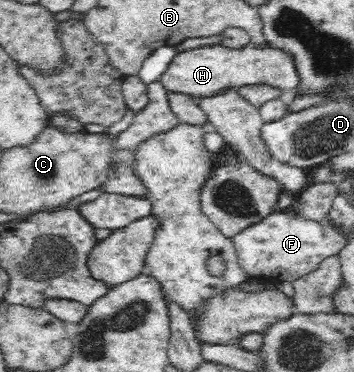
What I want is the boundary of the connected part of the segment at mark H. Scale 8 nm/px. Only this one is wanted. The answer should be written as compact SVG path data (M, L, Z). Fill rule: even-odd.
M250 41L240 49L212 45L179 52L162 75L161 82L166 89L202 100L250 86L266 86L278 92L290 92L301 88L302 77L298 72L297 56L293 52Z

